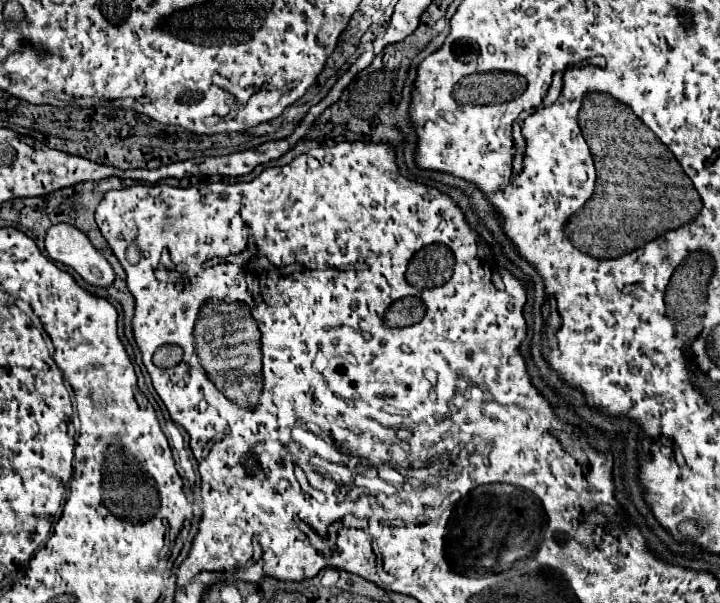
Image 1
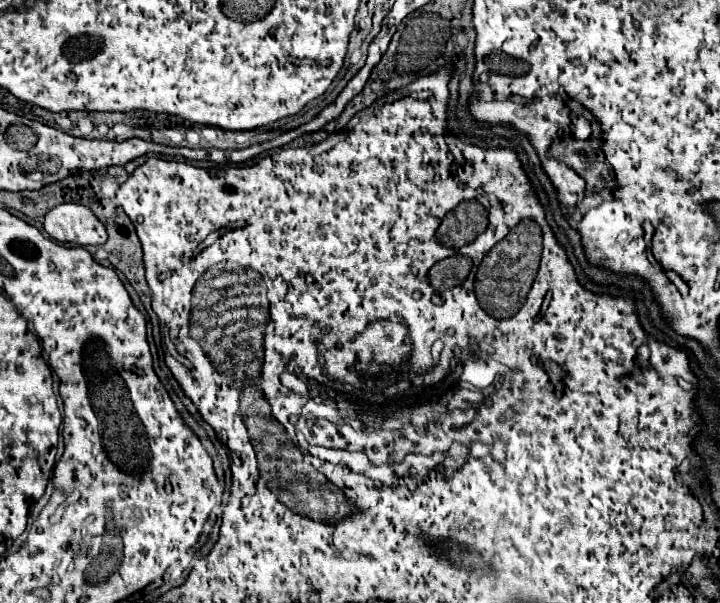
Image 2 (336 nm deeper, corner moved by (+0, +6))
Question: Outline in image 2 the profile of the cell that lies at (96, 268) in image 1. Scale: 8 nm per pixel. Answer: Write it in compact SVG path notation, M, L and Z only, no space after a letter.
M62 203L50 209L44 217L46 233L70 245L102 245L108 239L106 225L92 213L90 207L80 203Z

